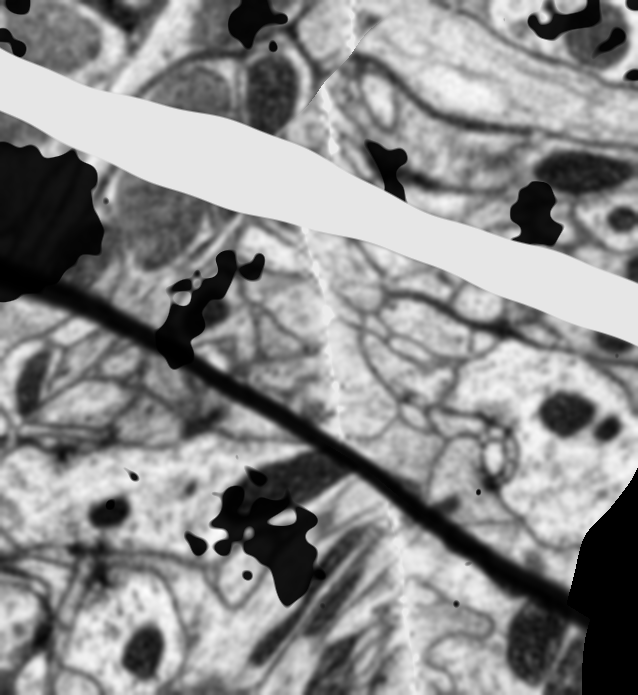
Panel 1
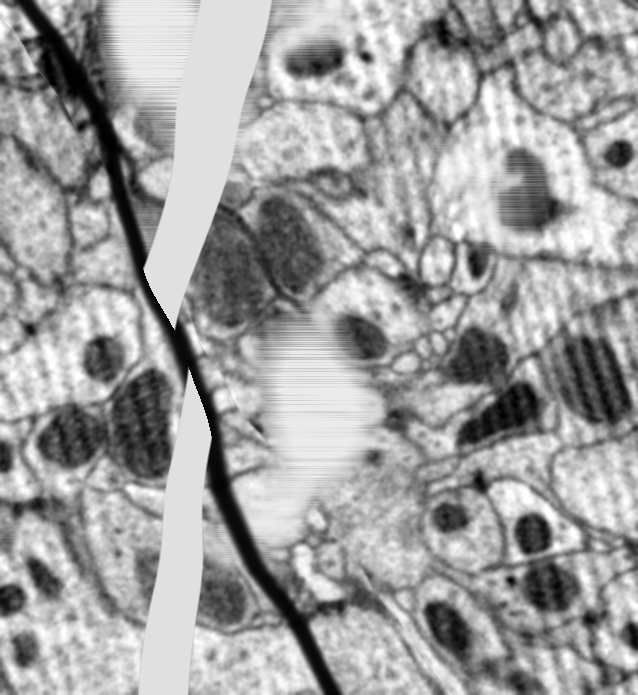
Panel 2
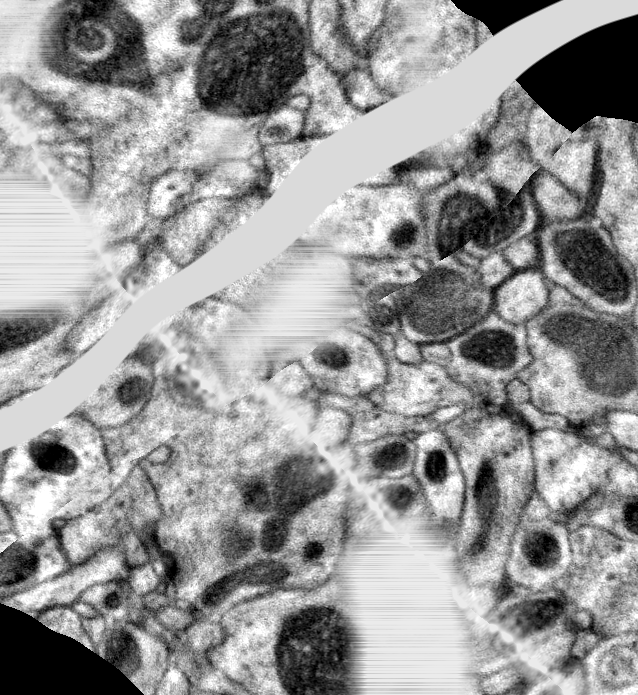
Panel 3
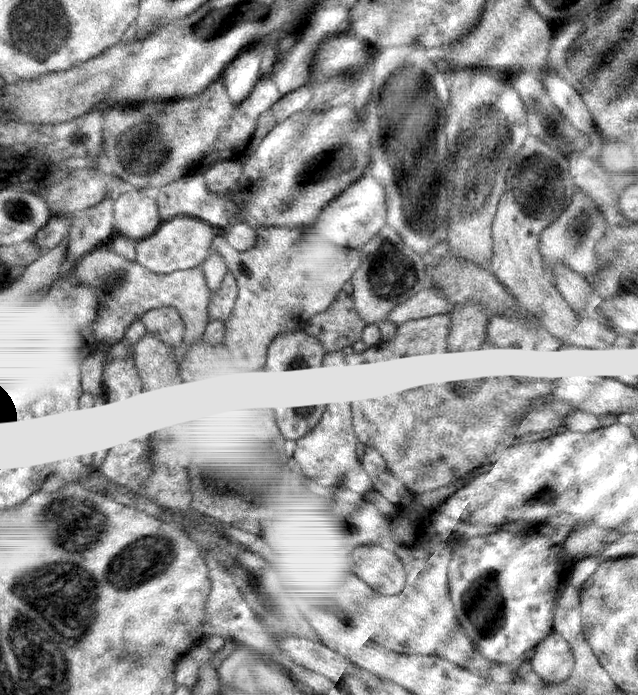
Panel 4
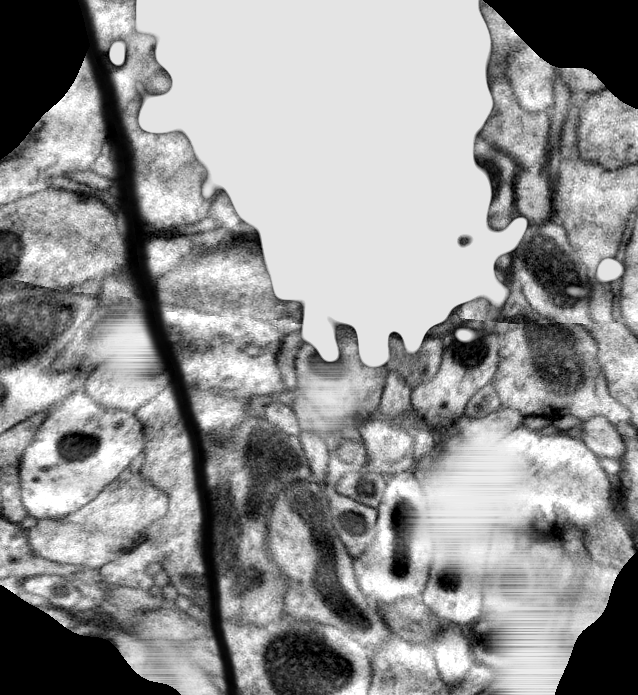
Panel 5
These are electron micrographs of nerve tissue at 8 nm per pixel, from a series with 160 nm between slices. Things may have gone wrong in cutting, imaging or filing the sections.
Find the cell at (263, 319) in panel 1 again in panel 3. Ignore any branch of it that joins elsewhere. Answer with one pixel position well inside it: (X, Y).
(370, 422)

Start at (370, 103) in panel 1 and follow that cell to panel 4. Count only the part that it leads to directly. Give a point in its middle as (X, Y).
(240, 75)

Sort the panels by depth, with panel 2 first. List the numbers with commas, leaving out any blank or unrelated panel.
2, 5, 3, 4, 1

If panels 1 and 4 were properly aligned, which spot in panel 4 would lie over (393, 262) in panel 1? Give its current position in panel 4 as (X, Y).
(199, 178)

